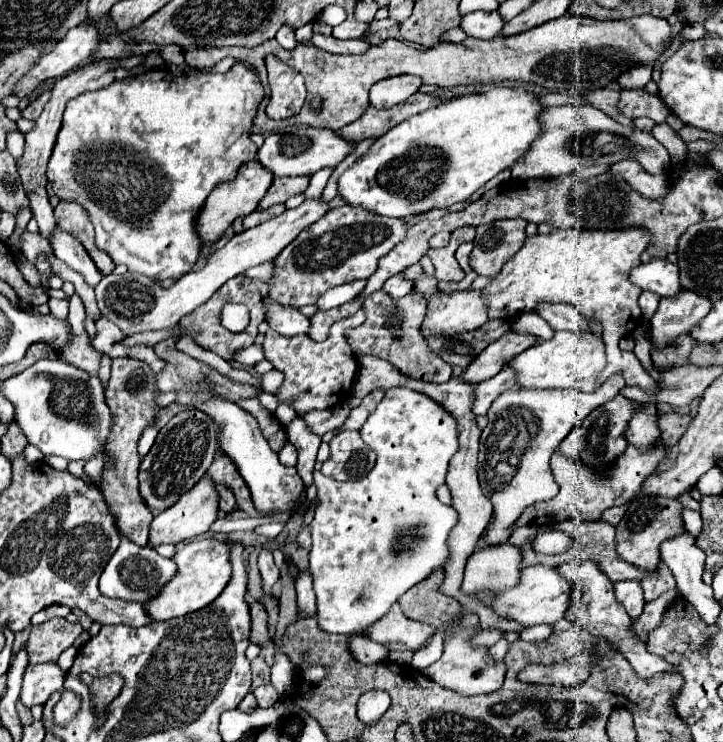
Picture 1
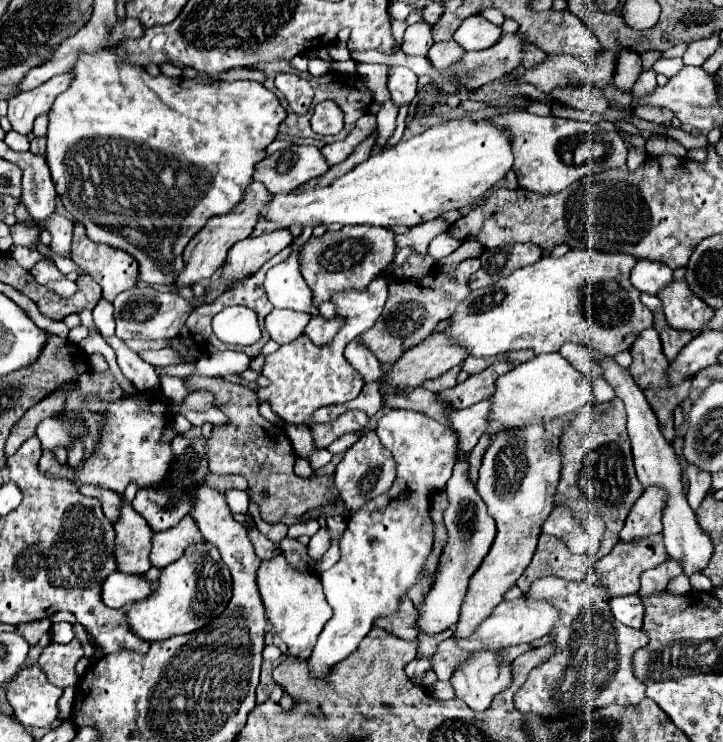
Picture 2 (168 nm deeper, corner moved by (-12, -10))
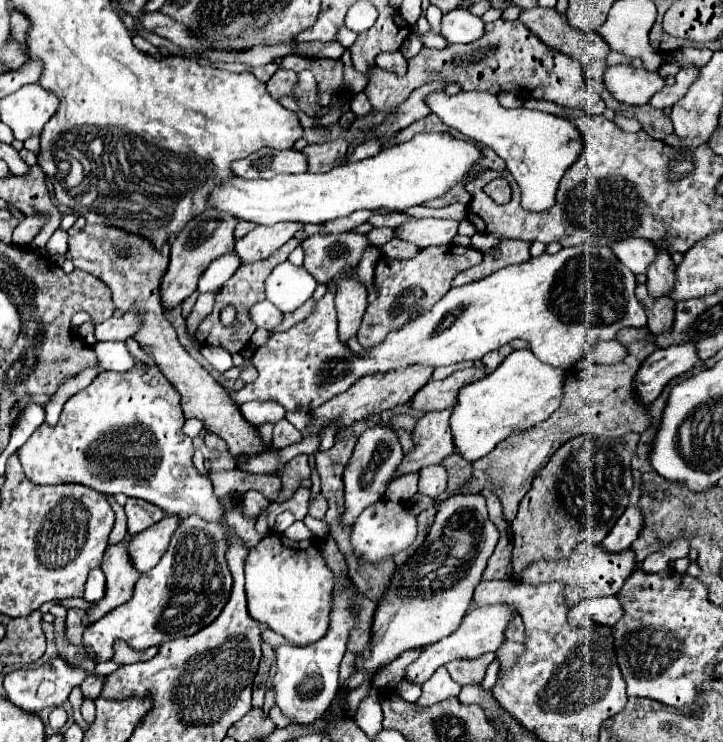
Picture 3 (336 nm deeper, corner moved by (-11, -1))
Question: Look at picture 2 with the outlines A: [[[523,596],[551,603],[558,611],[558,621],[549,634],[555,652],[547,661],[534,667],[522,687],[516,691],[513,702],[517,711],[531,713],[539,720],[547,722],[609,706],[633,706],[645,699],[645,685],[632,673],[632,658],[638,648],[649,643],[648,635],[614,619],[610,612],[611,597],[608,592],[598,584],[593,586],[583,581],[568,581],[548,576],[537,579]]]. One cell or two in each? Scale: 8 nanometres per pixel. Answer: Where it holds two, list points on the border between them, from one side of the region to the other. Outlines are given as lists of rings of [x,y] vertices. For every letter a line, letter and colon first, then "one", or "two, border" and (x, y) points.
A: one

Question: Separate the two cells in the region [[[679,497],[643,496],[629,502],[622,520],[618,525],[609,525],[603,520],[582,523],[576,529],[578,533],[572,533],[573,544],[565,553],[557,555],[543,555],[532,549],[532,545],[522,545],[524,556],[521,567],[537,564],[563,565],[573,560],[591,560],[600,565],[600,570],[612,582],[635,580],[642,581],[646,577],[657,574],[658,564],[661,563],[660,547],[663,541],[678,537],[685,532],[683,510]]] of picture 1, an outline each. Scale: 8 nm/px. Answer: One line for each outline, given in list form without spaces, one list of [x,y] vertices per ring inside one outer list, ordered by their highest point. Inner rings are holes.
[[[643,496],[631,500],[622,520],[615,526],[617,556],[647,572],[657,570],[662,542],[685,532],[684,509],[679,497]]]
[[[603,520],[590,521],[590,523],[582,523],[582,531],[580,527],[576,529],[578,533],[572,533],[573,544],[565,553],[559,553],[557,555],[543,555],[537,553],[532,549],[532,545],[522,545],[522,554],[524,556],[521,567],[528,567],[537,564],[545,565],[563,565],[563,563],[569,563],[573,560],[591,560],[596,561],[596,564],[600,565],[600,570],[606,573],[606,576],[612,582],[635,580],[642,581],[646,577],[655,576],[657,570],[647,572],[645,569],[639,569],[634,564],[629,564],[626,560],[621,560],[621,557],[617,556],[616,551],[616,529],[615,526],[609,525],[608,522]]]

